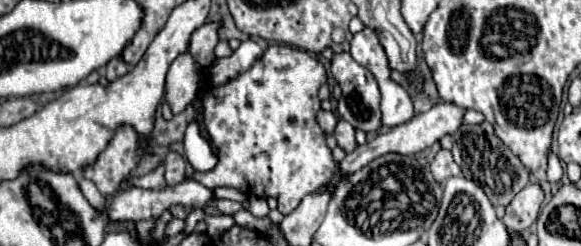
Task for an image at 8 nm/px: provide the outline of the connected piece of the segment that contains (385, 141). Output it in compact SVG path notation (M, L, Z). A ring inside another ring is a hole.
M441 101L437 105L433 105L427 113L419 113L415 115L409 123L403 123L403 125L397 125L393 127L389 133L379 133L375 139L367 141L365 145L357 145L355 151L351 151L339 165L341 169L345 171L345 175L351 175L355 171L359 171L361 167L369 165L373 159L385 155L385 153L401 153L401 155L415 155L427 147L431 147L435 141L439 141L443 135L449 135L453 131L457 131L463 123L463 115L465 115L465 109L459 107L459 105L453 105L453 103L447 103L447 101Z

